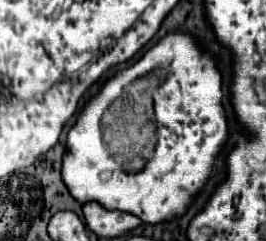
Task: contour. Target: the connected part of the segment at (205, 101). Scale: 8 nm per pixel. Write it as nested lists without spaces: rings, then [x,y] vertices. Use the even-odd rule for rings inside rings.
[[[175,33],[161,39],[133,65],[115,71],[115,75],[105,81],[99,95],[95,95],[87,109],[79,115],[67,137],[63,181],[79,203],[99,201],[107,209],[133,213],[145,223],[169,221],[185,213],[189,201],[209,179],[217,163],[217,153],[221,151],[225,141],[227,117],[223,111],[219,69],[211,57],[197,49],[191,35]],[[153,69],[159,69],[159,73],[169,73],[153,91],[155,121],[159,127],[157,147],[153,149],[153,155],[145,161],[141,171],[125,173],[105,147],[101,125],[103,109],[121,99],[125,95],[125,87],[145,77],[145,73],[151,73]]]

